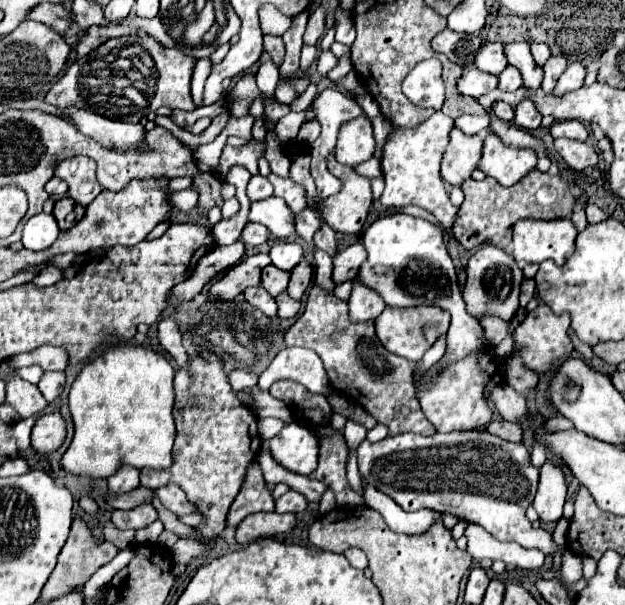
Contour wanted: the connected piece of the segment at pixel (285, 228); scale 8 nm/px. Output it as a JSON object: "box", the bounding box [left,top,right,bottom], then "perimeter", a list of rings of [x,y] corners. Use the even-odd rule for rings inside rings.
{"box":[248,196,296,240],"perimeter":[[[270,196],[270,198],[266,198],[266,200],[252,202],[248,220],[250,220],[250,222],[264,224],[274,238],[294,240],[294,236],[296,236],[294,214],[292,214],[292,210],[288,208],[288,204],[286,204],[284,198]]]}

